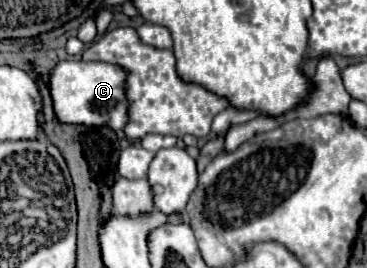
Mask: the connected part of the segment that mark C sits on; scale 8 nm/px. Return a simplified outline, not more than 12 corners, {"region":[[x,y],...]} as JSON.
{"region":[[61,61],[51,73],[59,121],[129,121],[127,71]]}

